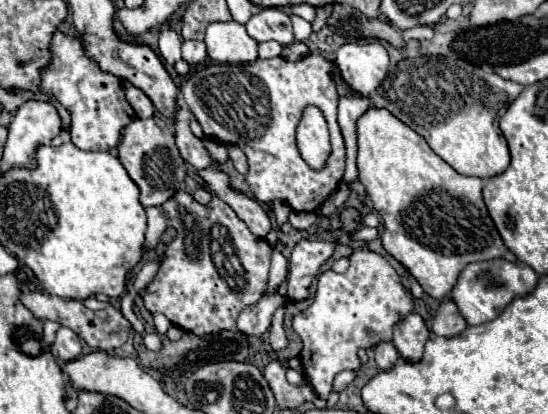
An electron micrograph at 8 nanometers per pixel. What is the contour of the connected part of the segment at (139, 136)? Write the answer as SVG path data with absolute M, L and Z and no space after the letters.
M153 116L147 120L135 118L125 130L121 144L117 146L119 150L119 160L133 178L133 182L141 188L139 202L147 206L159 206L165 200L175 194L175 190L181 190L183 178L185 178L185 162L179 158L179 150L175 150L175 136L171 124L161 118Z

